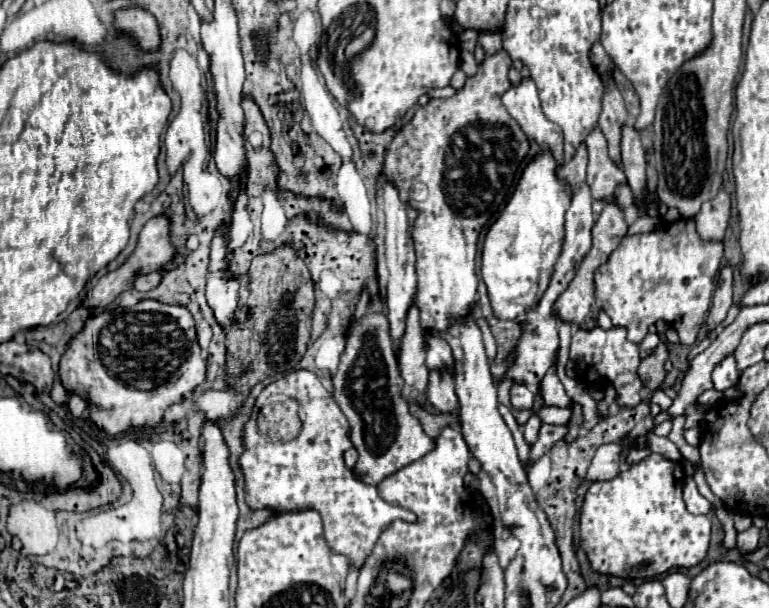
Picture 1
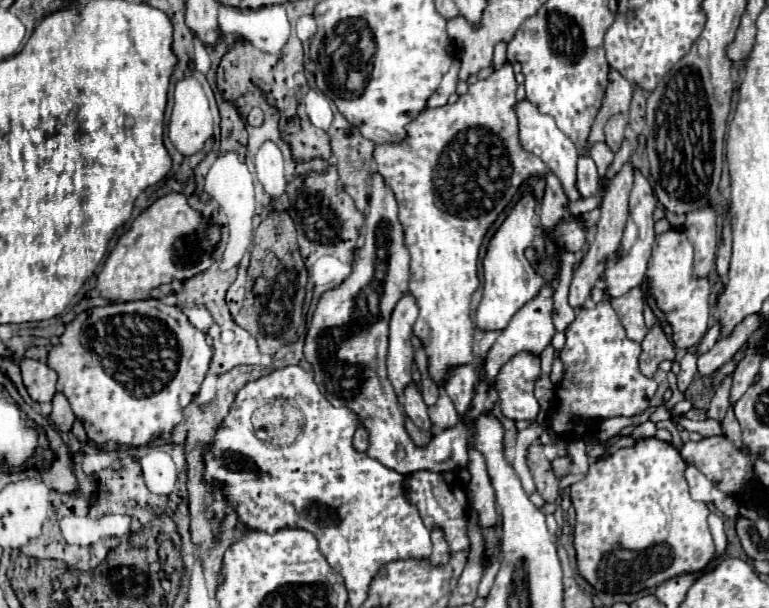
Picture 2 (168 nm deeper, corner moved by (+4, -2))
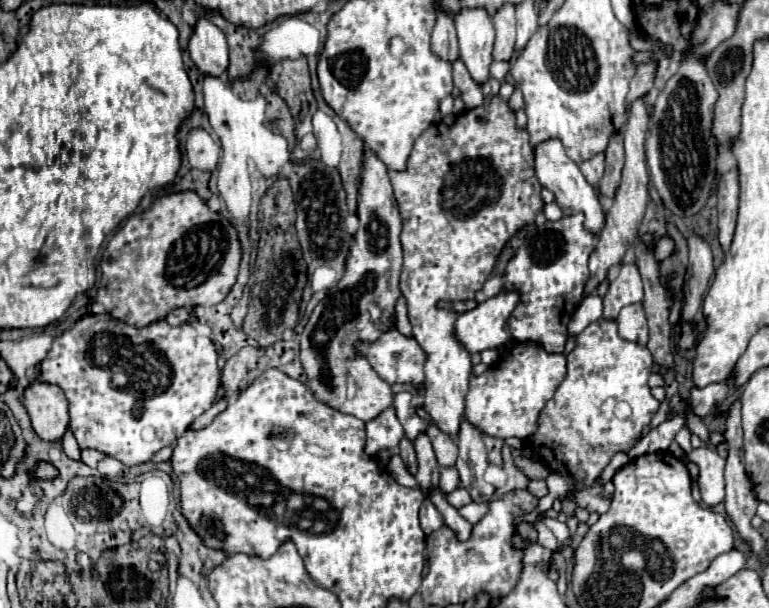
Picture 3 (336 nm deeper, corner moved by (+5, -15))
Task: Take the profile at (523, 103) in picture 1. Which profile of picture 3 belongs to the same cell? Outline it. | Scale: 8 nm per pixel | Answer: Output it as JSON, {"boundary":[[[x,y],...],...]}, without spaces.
{"boundary":[[[545,140],[543,144],[535,146],[535,174],[537,174],[537,180],[541,182],[541,186],[545,186],[547,190],[551,190],[555,194],[555,202],[559,204],[559,208],[563,208],[565,216],[573,216],[573,214],[583,212],[585,214],[585,228],[589,232],[599,232],[603,228],[605,212],[599,202],[599,196],[593,190],[593,186],[589,186],[585,182],[579,166],[567,156],[567,152],[559,140]]]}

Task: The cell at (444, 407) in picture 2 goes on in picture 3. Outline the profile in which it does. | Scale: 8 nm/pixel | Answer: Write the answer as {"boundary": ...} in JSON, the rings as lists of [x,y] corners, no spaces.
{"boundary":[[[419,408],[417,412],[419,412],[419,416],[425,420],[425,424],[427,424],[427,436],[431,438],[433,450],[435,450],[435,454],[437,454],[437,462],[439,462],[441,466],[451,466],[451,464],[455,464],[455,460],[457,460],[457,444],[455,444],[455,438],[449,436],[449,434],[445,434],[443,430],[439,430],[439,428],[435,426],[435,422],[431,420],[431,416],[429,416],[423,408]]]}

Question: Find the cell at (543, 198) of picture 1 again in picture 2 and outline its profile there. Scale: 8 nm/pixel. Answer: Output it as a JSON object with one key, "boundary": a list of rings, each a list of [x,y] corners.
{"boundary":[[[524,195],[512,209],[512,213],[506,217],[506,221],[500,225],[496,235],[492,237],[488,245],[488,253],[484,259],[484,291],[482,301],[476,307],[474,321],[476,327],[482,331],[500,331],[504,329],[510,319],[516,315],[516,311],[526,305],[530,299],[538,295],[538,291],[544,285],[544,279],[536,273],[532,263],[524,257],[526,247],[534,247],[538,251],[538,257],[544,257],[544,231],[540,225],[534,223],[534,215],[538,209],[538,201],[532,195]]]}

